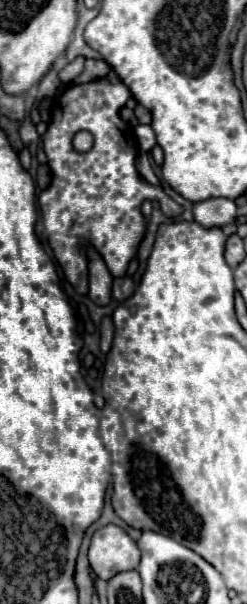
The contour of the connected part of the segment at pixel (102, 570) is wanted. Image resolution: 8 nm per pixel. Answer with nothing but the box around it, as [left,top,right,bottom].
[89,524,139,580]

